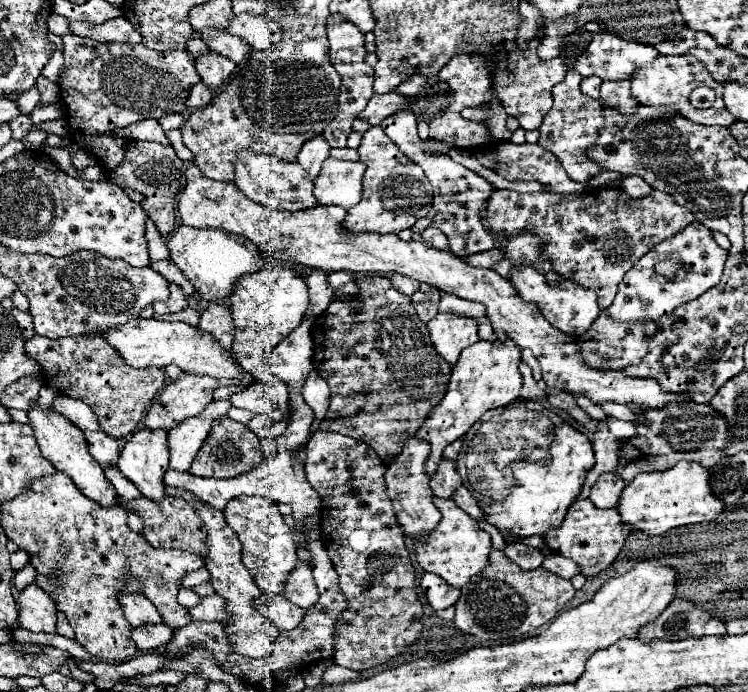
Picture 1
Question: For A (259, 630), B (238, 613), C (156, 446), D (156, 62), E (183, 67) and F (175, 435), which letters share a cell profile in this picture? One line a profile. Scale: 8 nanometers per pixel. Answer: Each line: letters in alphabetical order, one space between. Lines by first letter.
A B
C
D E
F

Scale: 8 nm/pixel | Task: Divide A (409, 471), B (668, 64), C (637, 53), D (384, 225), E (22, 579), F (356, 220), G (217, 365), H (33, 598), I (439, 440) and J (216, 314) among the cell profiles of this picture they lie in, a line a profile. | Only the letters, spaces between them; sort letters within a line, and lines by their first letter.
A
B
C
D F
E
G
H
I
J

